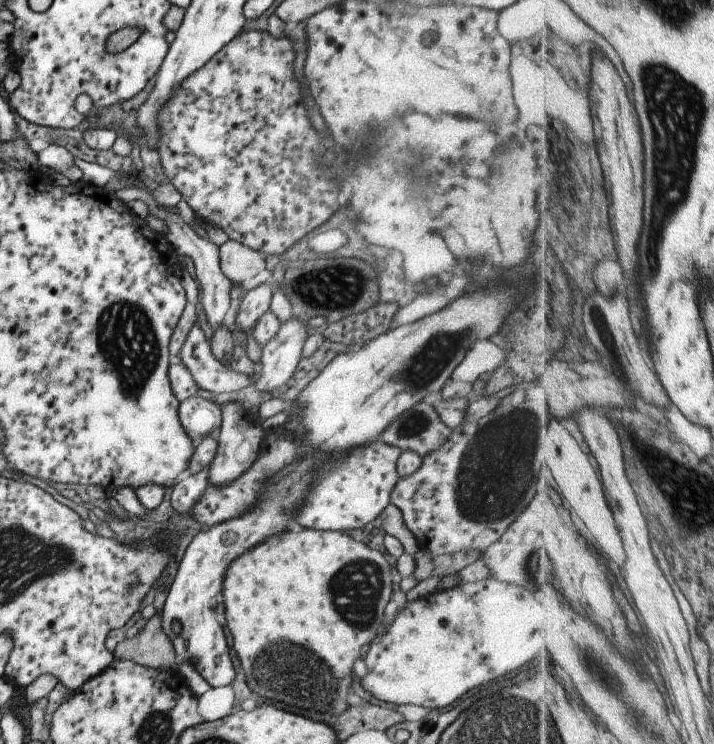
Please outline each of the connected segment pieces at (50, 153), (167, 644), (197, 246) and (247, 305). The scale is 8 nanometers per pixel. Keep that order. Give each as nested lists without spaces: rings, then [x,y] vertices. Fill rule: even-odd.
[[[51,144],[38,152],[38,160],[40,165],[52,168],[54,172],[66,176],[70,182],[82,181],[82,170],[76,166],[73,154],[60,144]]]
[[[155,614],[147,621],[143,631],[132,638],[119,642],[112,654],[118,660],[130,660],[148,668],[170,672],[168,678],[180,676],[179,662],[170,638],[162,628],[161,614]]]
[[[126,186],[122,190],[117,190],[117,197],[122,200],[124,203],[132,202],[132,200],[142,200],[148,205],[149,212],[154,214],[158,220],[166,222],[168,226],[168,232],[165,235],[162,235],[164,239],[167,240],[167,244],[172,246],[172,250],[176,252],[177,256],[184,256],[184,258],[192,258],[194,262],[194,270],[196,270],[196,280],[199,284],[200,296],[202,300],[202,306],[206,313],[206,320],[208,324],[212,326],[213,329],[220,328],[222,326],[222,320],[226,318],[228,310],[230,310],[230,300],[232,298],[231,294],[231,280],[228,280],[224,274],[222,274],[220,265],[219,265],[219,247],[210,241],[210,239],[202,238],[198,236],[196,231],[192,230],[186,222],[182,221],[182,218],[176,210],[168,210],[164,206],[160,206],[154,196],[142,188],[142,186]]]
[[[263,283],[258,287],[246,291],[238,311],[236,312],[236,330],[242,330],[245,335],[254,328],[258,319],[269,310],[270,300],[275,292],[275,288],[268,283]]]

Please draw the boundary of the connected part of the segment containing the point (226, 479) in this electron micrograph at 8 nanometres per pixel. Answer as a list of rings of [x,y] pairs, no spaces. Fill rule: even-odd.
[[[231,402],[220,406],[222,411],[222,424],[218,430],[218,450],[214,460],[208,466],[208,480],[211,484],[226,486],[232,484],[234,480],[238,480],[258,458],[258,448],[264,440],[264,427],[261,422],[251,419],[248,416],[248,409],[245,409],[241,402]]]

